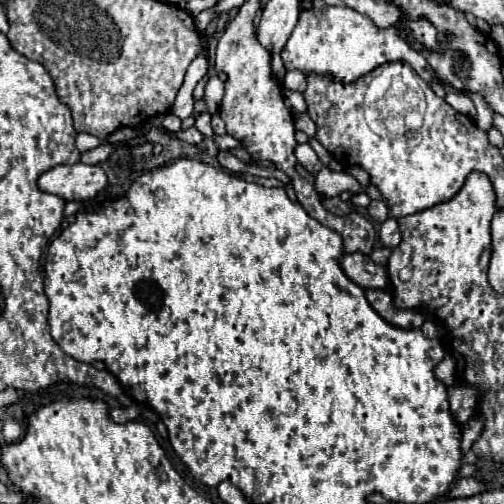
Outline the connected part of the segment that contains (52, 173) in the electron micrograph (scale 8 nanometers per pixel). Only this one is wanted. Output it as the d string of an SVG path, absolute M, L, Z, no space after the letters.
M78 162L72 166L56 166L44 172L38 178L38 186L44 192L56 194L64 200L90 202L108 188L108 176L100 166Z

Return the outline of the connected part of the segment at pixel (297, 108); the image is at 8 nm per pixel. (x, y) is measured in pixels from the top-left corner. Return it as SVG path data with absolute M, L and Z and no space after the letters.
M286 90L286 98L284 98L286 106L292 110L292 112L306 112L306 100L300 92L292 92L292 90Z

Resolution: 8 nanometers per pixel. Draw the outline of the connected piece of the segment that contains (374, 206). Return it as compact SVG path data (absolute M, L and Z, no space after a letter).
M372 200L370 206L368 206L368 214L378 220L378 222L384 222L388 218L388 206L384 200Z

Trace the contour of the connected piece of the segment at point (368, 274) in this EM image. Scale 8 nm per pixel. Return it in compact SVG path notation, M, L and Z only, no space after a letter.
M354 252L354 254L344 254L342 256L342 262L340 262L344 274L356 282L358 286L362 288L384 288L388 284L388 272L384 266L372 262L370 256L364 256L360 252Z

